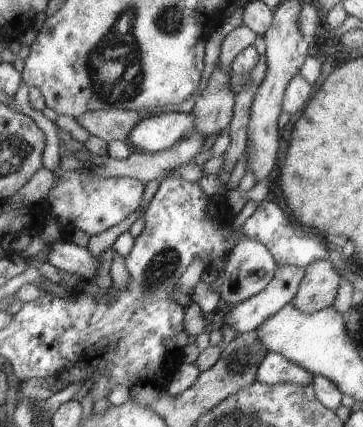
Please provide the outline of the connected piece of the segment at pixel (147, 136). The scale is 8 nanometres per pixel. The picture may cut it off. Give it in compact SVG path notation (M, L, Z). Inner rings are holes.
M173 109L142 119L127 136L128 144L134 150L149 153L164 151L180 141L190 128L195 128L195 118L190 110Z

